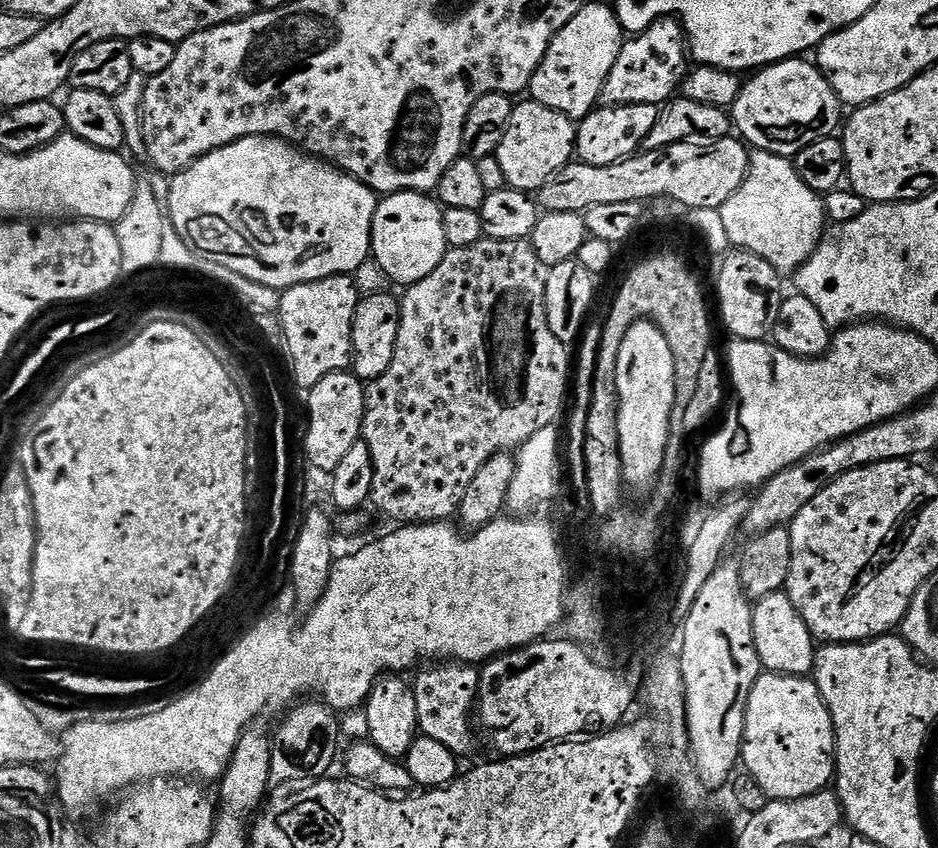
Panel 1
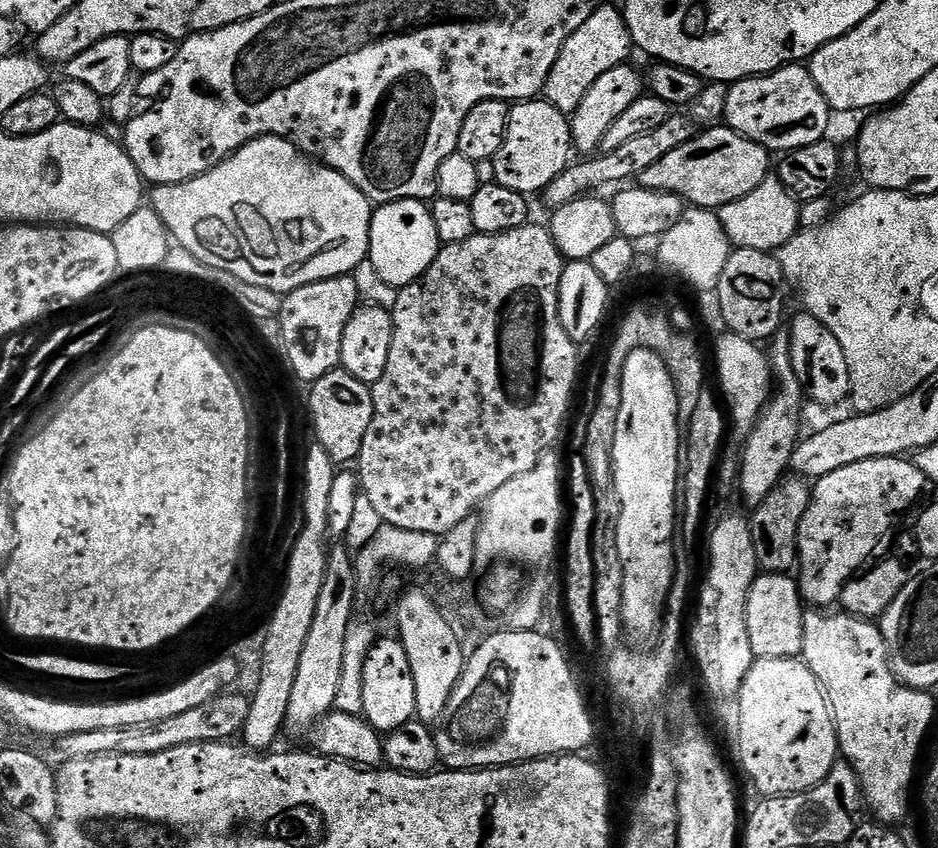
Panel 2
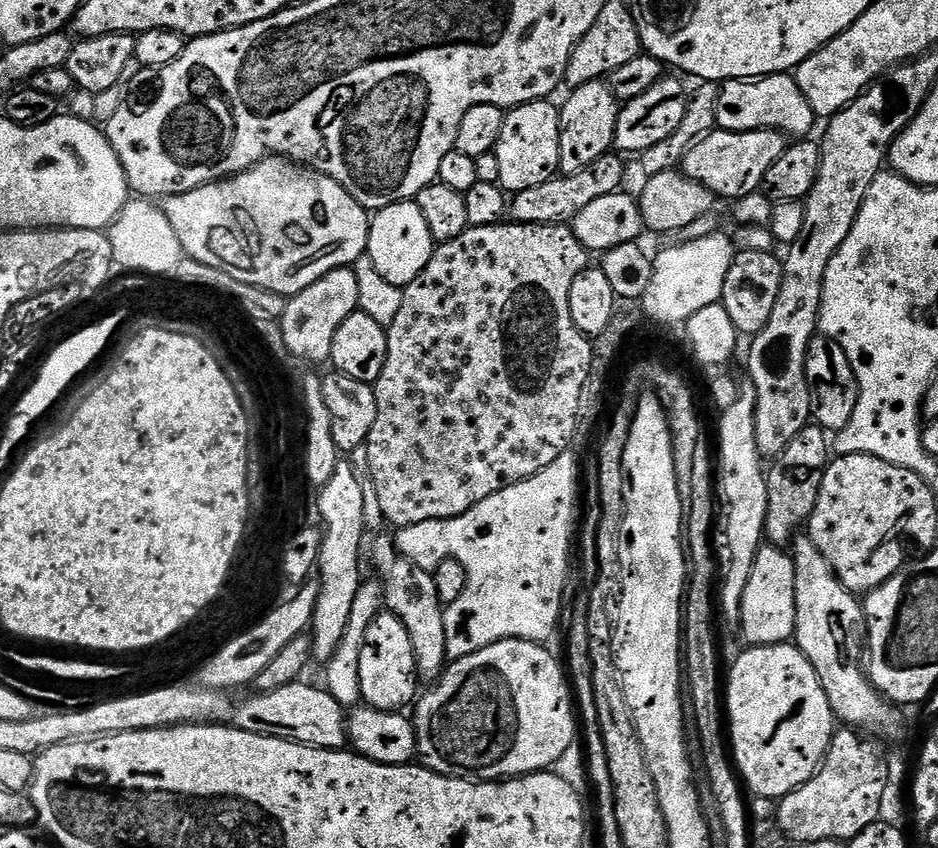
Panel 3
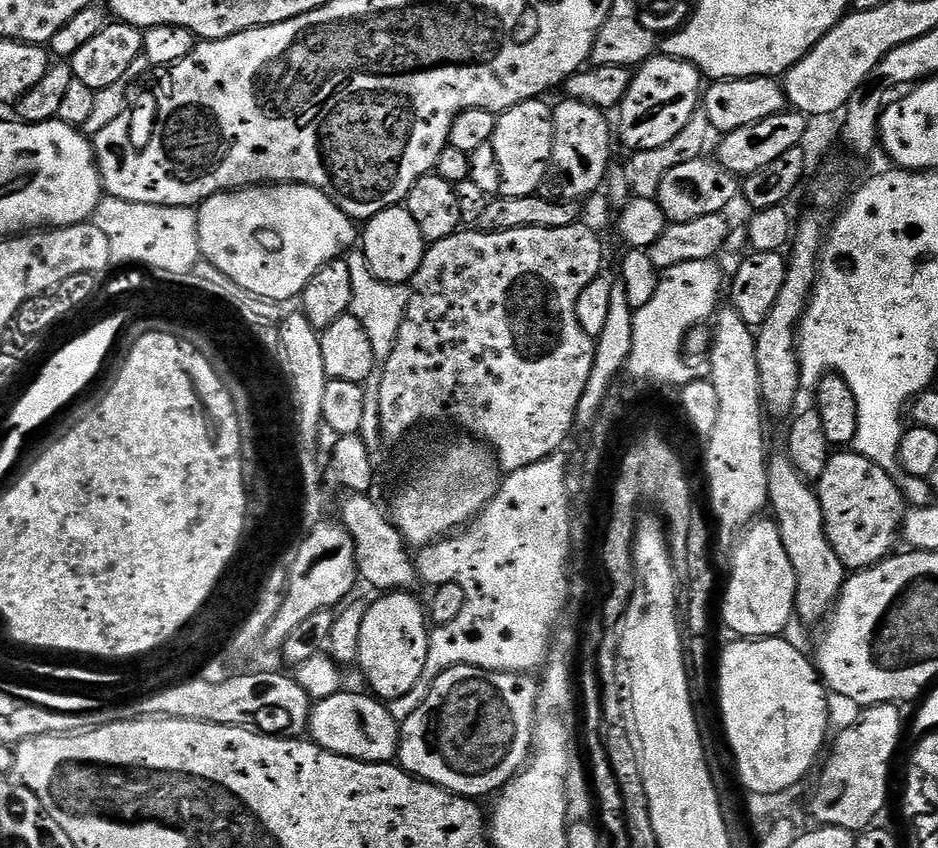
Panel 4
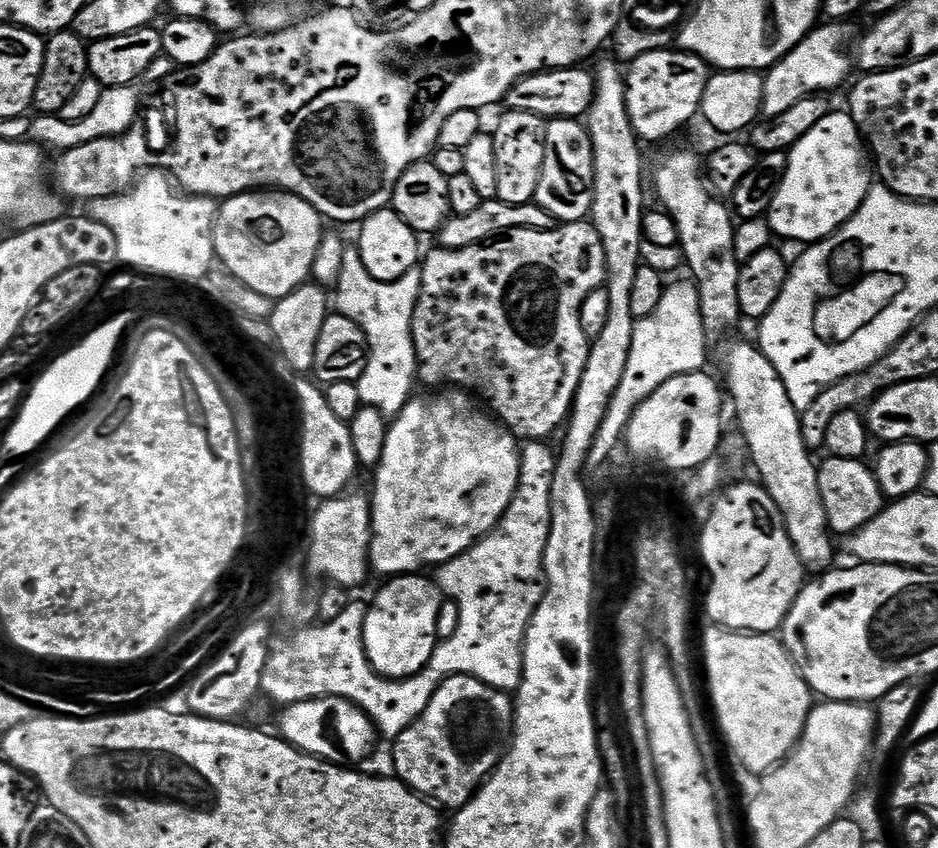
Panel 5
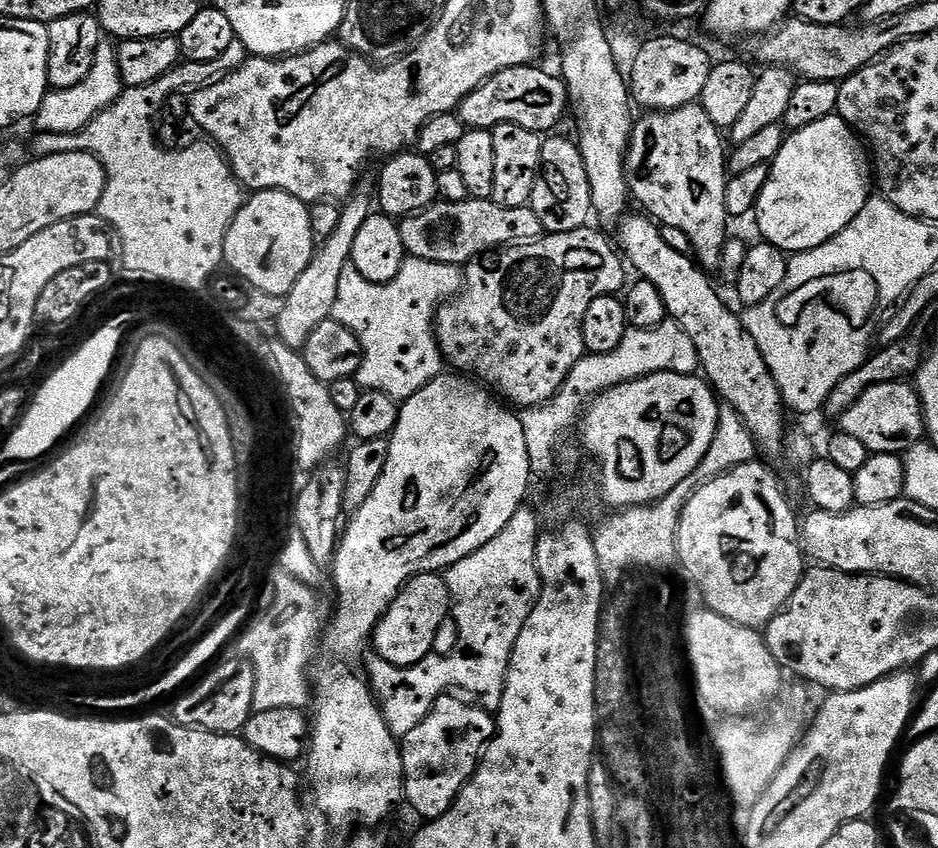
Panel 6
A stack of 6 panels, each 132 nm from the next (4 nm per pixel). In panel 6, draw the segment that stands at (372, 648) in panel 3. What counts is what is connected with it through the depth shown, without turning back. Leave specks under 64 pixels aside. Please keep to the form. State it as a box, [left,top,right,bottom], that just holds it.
[370,572,452,668]

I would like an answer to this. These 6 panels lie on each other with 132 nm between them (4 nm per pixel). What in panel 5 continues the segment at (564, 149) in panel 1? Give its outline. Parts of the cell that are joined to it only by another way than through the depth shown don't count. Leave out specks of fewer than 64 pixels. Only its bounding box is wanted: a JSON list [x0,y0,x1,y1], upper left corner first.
[491,111,544,204]

